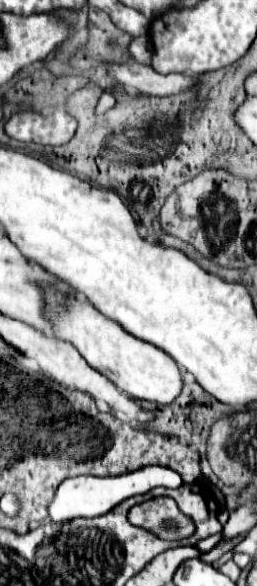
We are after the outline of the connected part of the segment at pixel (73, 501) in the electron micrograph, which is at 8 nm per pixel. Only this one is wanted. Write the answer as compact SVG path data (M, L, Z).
M145 466L141 470L135 472L127 472L121 476L75 476L75 478L67 478L65 482L61 482L61 486L55 492L53 502L49 504L49 518L53 522L65 522L65 520L73 520L73 518L93 518L93 516L103 516L107 514L113 506L121 504L123 500L137 496L137 494L145 494L157 486L165 486L165 488L179 488L183 484L181 476L169 468L163 466Z

